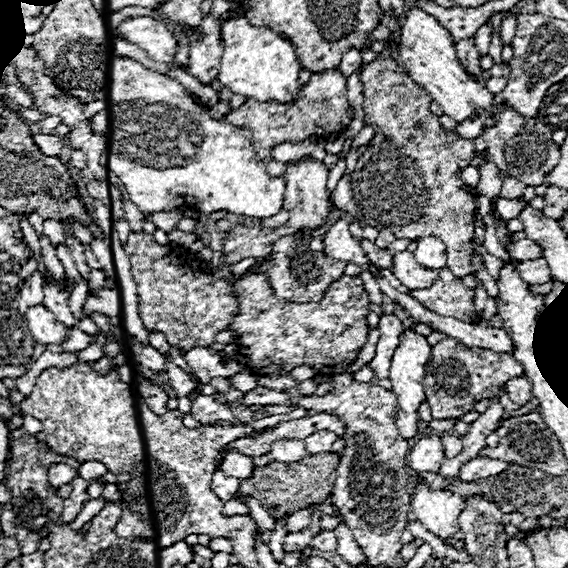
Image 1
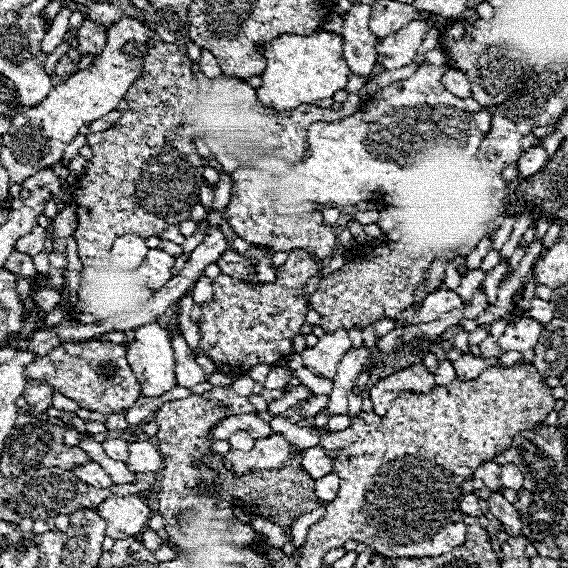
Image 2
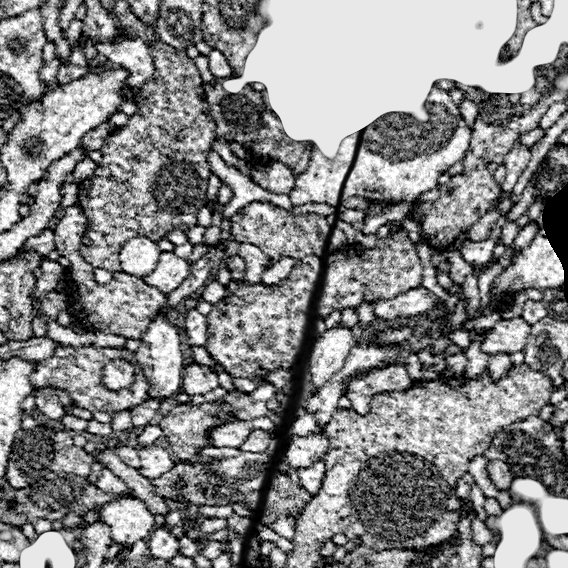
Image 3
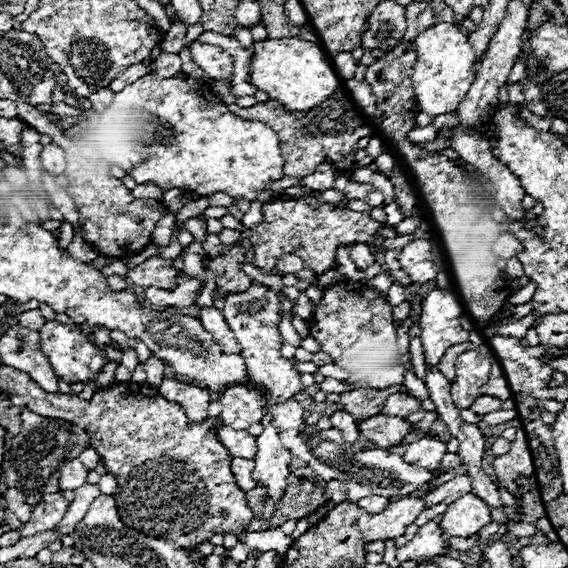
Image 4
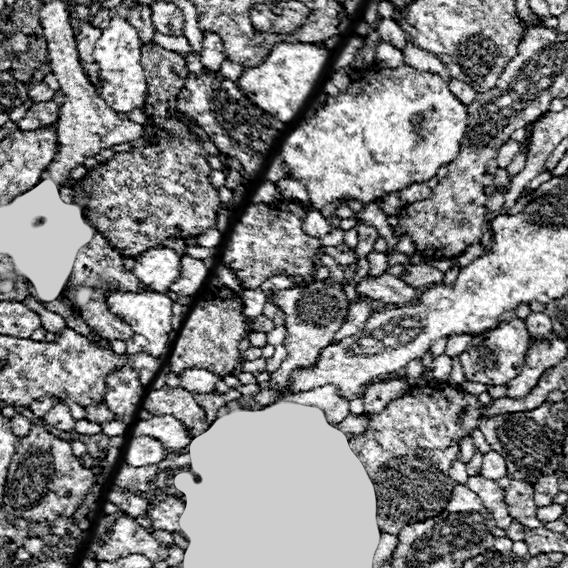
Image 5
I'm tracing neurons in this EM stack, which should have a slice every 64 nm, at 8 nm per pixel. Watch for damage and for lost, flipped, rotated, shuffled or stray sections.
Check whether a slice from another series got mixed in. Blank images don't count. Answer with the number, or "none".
none

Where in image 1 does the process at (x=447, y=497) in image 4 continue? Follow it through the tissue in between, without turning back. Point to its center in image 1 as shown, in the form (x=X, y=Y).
(x=475, y=470)

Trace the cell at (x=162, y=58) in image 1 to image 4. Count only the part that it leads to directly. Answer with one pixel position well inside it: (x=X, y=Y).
(x=215, y=63)

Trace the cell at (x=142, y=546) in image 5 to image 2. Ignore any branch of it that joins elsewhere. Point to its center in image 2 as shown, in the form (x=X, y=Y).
(x=151, y=541)

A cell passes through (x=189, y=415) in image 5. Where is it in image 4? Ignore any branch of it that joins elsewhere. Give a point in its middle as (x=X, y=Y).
(x=396, y=404)

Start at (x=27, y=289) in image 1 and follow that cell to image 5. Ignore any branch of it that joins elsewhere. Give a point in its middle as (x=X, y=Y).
(x=539, y=324)

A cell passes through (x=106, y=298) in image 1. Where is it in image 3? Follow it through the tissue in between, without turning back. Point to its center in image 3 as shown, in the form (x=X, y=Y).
(x=417, y=302)

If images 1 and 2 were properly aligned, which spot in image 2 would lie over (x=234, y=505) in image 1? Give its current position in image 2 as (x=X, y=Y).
(x=318, y=512)

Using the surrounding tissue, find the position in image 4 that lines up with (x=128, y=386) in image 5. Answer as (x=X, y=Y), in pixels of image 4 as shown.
(x=466, y=376)

